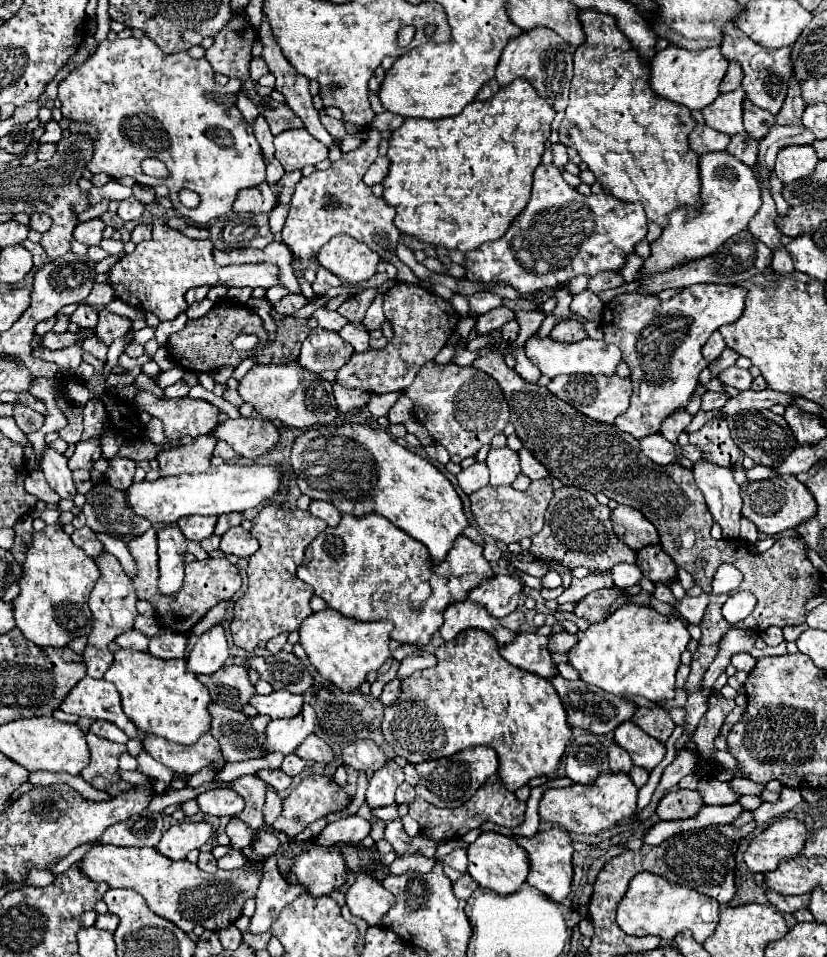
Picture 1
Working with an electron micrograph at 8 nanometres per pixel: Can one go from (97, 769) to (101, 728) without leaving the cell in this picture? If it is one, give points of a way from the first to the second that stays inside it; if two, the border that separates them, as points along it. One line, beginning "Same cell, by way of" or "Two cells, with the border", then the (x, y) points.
Two cells, with the border (90, 731), (92, 732), (92, 734), (100, 736), (100, 738), (106, 738), (106, 740), (111, 740), (112, 742), (117, 742), (118, 744), (126, 745)

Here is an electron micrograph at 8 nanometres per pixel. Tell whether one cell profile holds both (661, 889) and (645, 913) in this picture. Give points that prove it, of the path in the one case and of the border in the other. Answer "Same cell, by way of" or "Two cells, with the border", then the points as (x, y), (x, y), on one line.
Same cell, by way of (647, 898)

